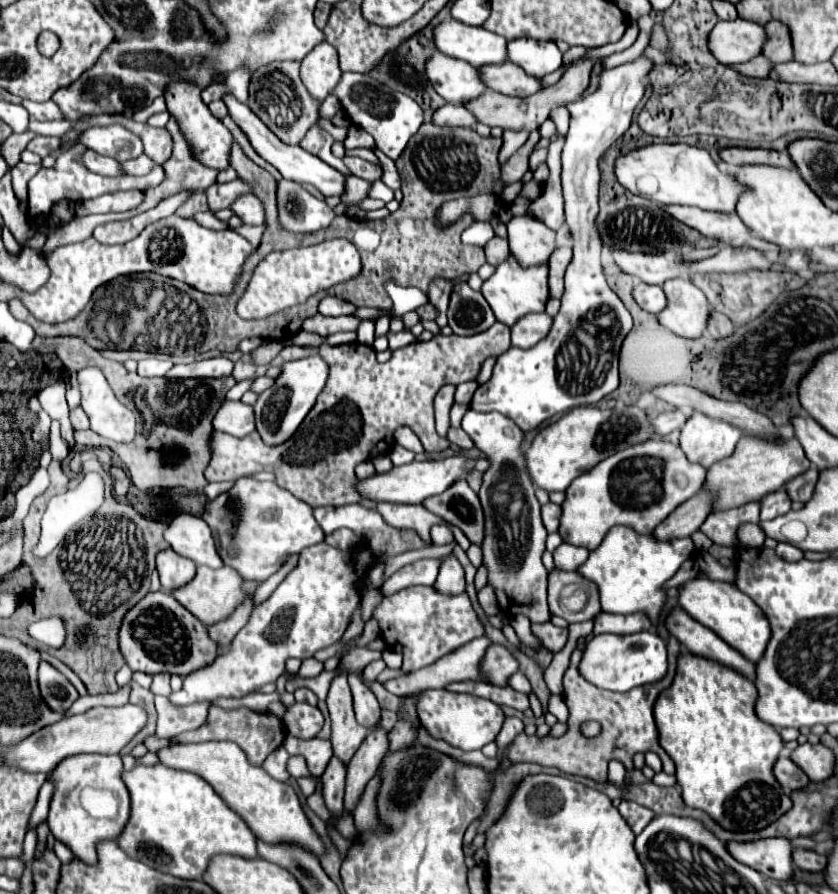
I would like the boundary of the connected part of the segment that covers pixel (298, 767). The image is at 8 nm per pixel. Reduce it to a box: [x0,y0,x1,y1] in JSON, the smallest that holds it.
[287,756,312,779]

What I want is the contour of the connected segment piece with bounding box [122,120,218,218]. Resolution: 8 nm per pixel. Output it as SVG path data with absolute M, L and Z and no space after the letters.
M170 120L168 130L170 130L170 136L172 136L172 142L174 142L174 150L172 150L170 162L162 164L166 180L162 180L156 188L146 190L142 204L136 210L124 212L122 218L130 218L134 214L146 212L146 210L158 206L162 200L166 200L166 198L170 198L170 196L174 196L182 190L194 190L194 188L202 190L202 188L208 188L210 184L214 184L218 172L212 170L212 168L202 166L192 156L190 146L186 144L182 132L178 130L178 124L174 120Z

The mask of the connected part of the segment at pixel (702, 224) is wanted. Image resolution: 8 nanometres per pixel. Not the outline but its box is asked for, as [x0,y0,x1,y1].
[664,206,766,250]

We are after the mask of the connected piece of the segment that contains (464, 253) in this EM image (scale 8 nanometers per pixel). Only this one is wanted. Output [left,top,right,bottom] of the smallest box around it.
[334,122,504,308]

